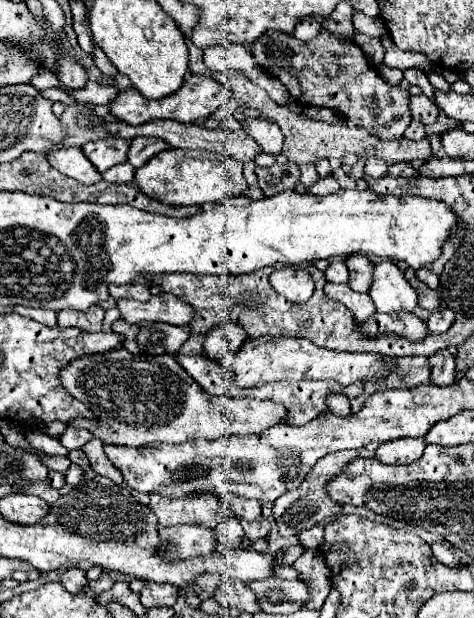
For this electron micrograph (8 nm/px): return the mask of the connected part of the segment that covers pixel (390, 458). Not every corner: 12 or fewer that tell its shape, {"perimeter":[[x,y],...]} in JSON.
{"perimeter":[[424,438],[384,442],[374,458],[384,464],[412,464],[426,448]]}

